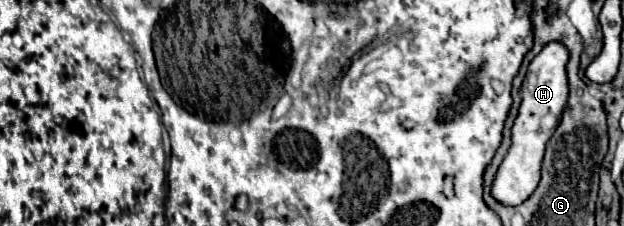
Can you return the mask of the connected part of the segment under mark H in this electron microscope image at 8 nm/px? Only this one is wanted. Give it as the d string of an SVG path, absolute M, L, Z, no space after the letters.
M550 42L528 66L528 74L522 84L522 106L512 126L512 146L504 162L500 164L496 180L492 184L492 196L506 206L522 204L540 182L546 142L552 138L568 106L568 90L570 90L566 76L568 60L570 60L568 48L560 42Z

